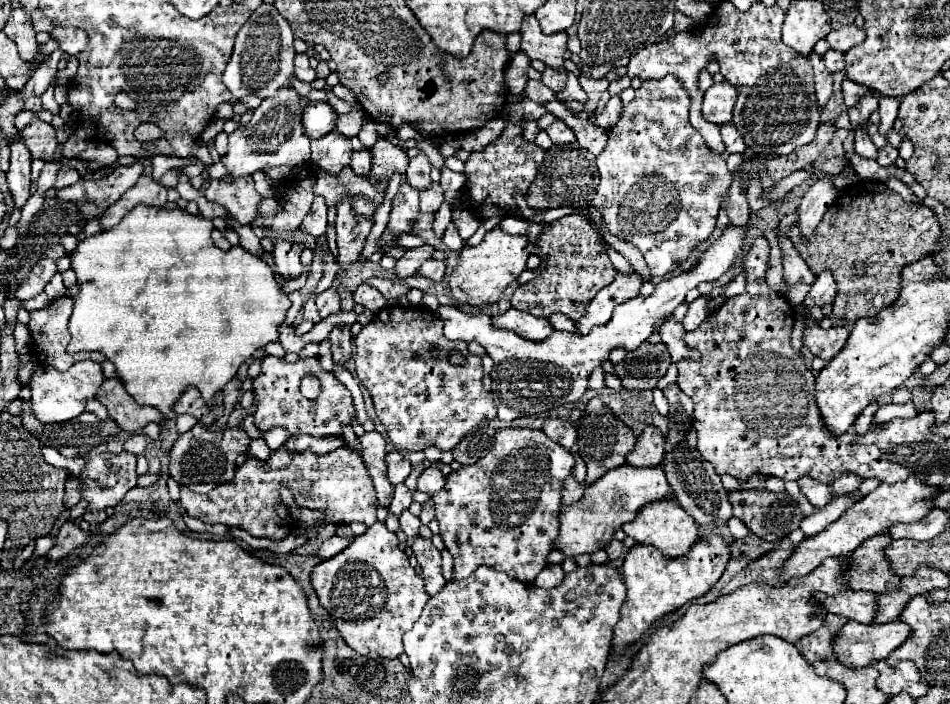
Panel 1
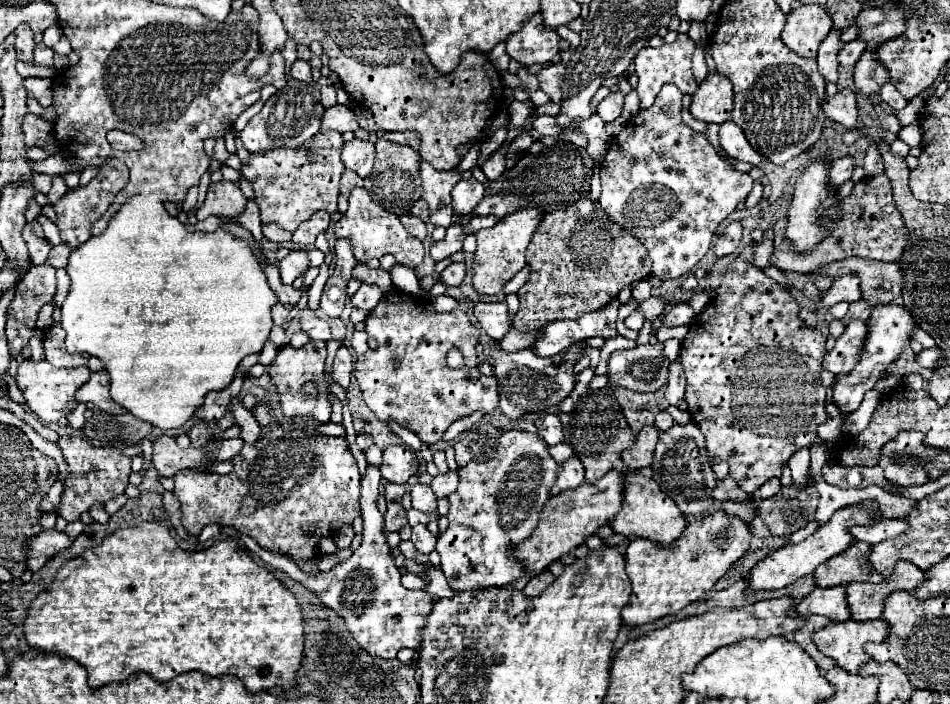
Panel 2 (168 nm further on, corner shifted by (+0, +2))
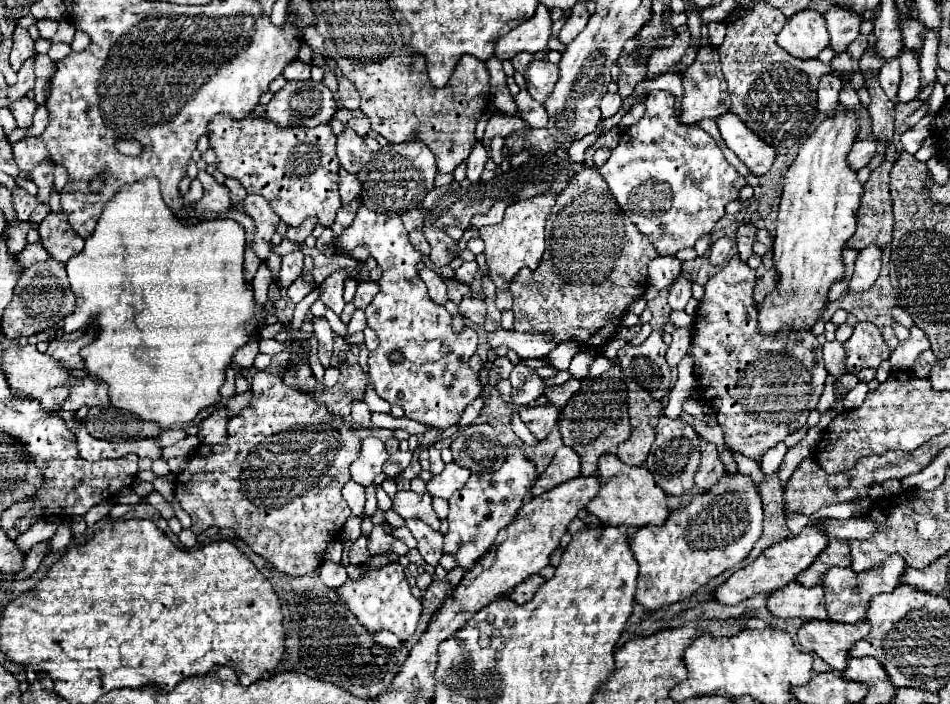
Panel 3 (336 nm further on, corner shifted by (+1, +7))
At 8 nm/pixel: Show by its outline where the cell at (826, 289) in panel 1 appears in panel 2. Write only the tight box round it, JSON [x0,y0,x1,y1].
[822,274,860,308]

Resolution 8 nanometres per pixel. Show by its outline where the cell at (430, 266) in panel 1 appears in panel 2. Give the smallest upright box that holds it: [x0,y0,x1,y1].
[442,262,466,286]

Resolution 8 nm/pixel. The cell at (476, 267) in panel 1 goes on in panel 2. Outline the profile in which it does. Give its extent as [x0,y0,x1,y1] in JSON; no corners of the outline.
[474,208,542,294]

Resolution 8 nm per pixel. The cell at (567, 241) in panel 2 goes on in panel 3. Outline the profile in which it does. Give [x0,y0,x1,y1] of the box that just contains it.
[509,169,657,347]

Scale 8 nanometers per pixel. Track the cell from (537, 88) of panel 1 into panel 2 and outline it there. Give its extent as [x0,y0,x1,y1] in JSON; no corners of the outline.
[518,68,538,90]

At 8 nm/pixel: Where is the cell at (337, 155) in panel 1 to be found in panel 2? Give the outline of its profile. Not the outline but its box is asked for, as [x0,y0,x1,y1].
[240,132,344,232]

